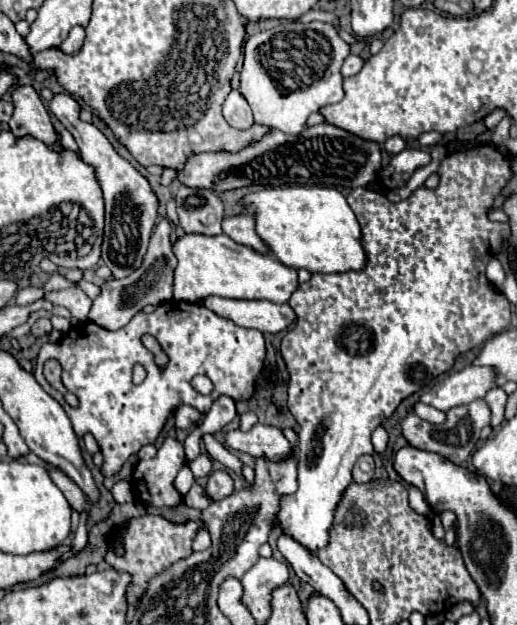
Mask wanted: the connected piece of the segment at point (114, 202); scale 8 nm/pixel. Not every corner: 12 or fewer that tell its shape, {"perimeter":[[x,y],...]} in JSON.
{"perimeter":[[80,105],[50,111],[96,171],[106,203],[102,259],[116,279],[142,265],[158,217],[148,181]]}

